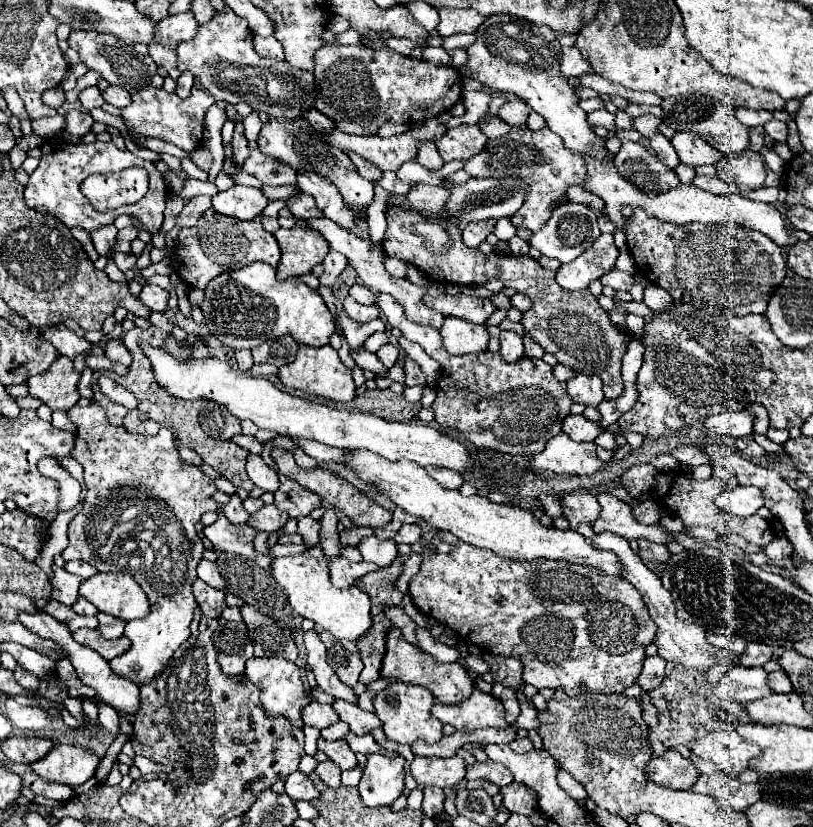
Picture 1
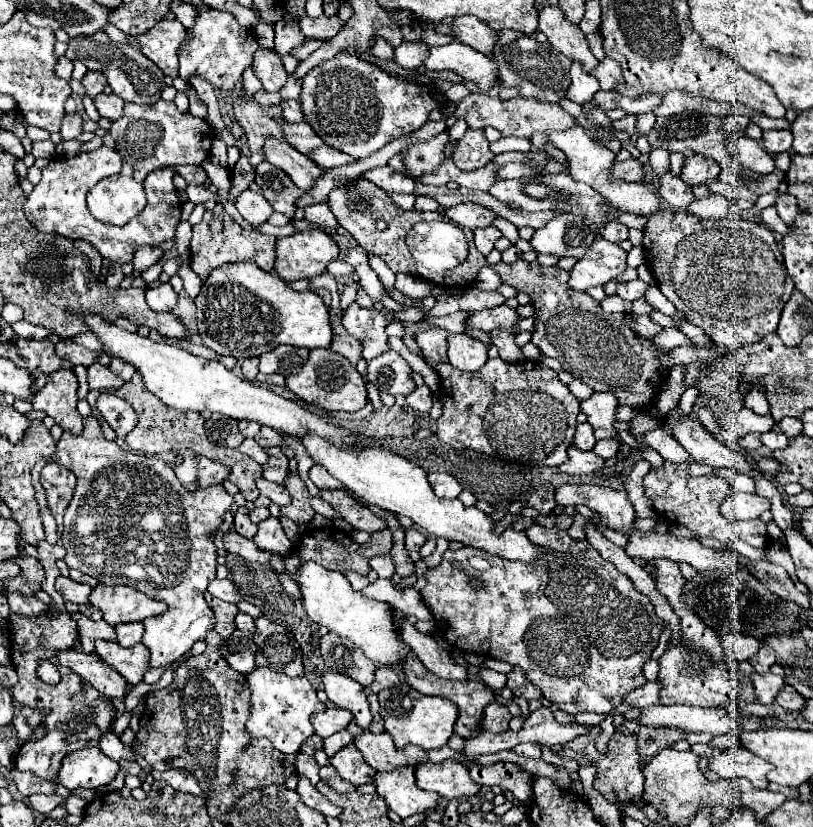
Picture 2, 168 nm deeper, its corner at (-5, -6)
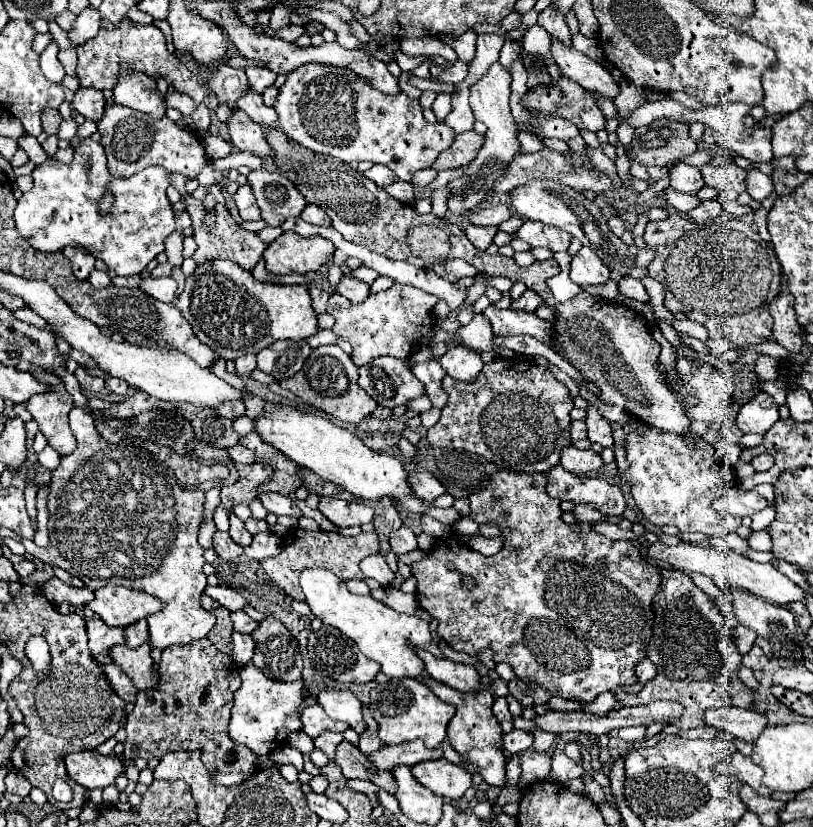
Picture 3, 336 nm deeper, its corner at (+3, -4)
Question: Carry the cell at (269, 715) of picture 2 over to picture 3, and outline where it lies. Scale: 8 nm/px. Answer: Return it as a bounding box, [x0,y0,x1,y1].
[228,664,304,756]

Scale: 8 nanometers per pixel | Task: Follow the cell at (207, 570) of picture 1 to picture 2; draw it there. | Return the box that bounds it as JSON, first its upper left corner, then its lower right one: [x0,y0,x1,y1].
[208,580,242,604]

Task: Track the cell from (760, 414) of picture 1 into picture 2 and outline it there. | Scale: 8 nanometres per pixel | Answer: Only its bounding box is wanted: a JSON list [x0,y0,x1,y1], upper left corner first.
[746,386,770,416]

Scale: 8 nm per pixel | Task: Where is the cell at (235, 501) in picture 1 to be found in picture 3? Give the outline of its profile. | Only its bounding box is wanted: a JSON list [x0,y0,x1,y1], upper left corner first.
[230,516,252,546]

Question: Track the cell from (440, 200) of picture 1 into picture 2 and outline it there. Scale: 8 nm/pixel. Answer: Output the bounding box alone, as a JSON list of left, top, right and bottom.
[444,202,494,230]

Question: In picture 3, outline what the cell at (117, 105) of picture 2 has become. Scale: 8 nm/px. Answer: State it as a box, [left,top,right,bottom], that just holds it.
[72,88,106,122]

